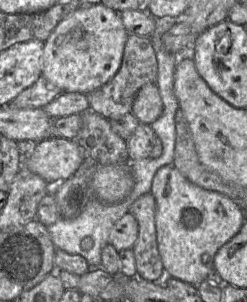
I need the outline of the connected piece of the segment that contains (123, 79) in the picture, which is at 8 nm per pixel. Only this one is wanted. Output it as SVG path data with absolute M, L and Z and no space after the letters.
M129 33L125 41L119 70L108 83L87 94L89 107L106 119L118 118L131 113L138 91L148 83L155 83L157 75L158 64L150 37Z

